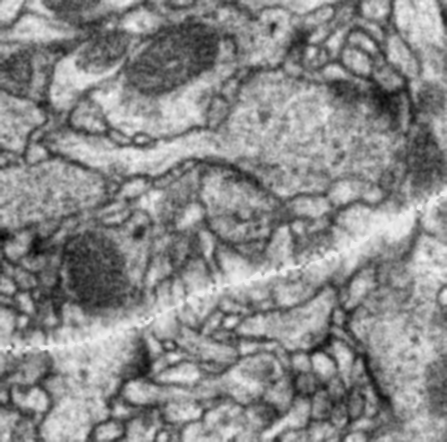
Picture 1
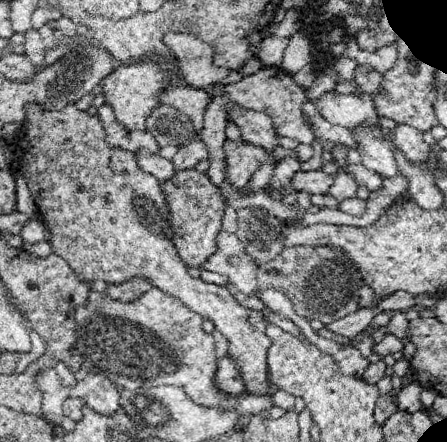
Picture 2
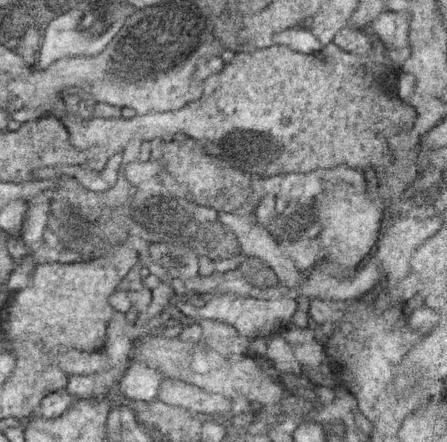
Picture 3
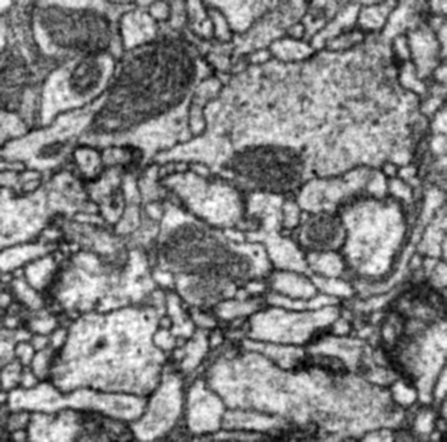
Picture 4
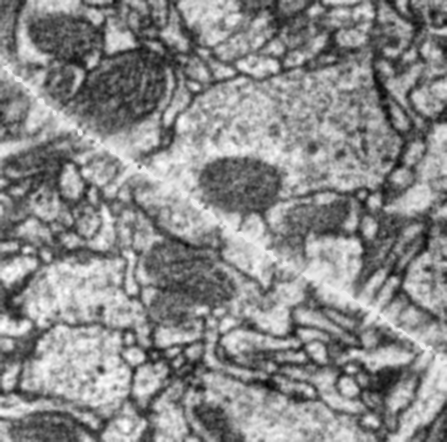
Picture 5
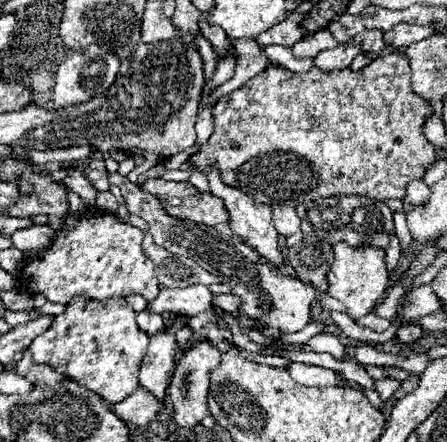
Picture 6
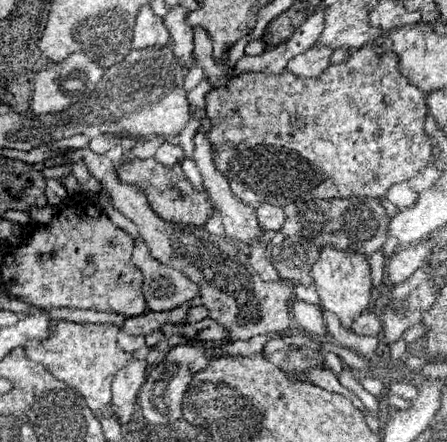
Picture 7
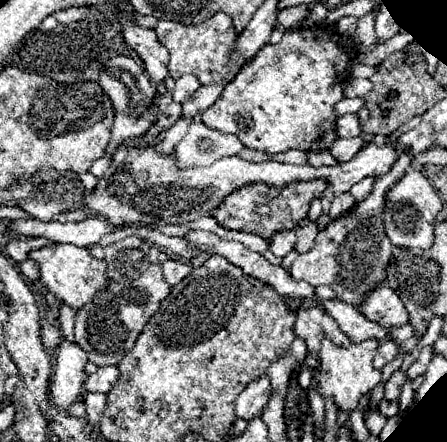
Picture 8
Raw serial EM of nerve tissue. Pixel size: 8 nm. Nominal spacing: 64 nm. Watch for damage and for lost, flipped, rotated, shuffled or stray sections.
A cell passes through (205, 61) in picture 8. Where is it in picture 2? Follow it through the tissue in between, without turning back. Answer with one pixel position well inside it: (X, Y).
(407, 250)

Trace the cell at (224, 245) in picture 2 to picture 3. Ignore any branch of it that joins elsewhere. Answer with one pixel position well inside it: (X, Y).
(139, 173)

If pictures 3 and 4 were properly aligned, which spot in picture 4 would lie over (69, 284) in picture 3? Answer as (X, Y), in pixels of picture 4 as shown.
(111, 332)

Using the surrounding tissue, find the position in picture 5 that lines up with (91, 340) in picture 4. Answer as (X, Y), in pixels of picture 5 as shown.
(61, 350)

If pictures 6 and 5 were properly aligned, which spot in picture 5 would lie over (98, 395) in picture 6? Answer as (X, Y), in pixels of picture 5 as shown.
(86, 418)

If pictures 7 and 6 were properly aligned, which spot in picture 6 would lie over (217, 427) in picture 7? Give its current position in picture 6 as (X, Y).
(239, 426)

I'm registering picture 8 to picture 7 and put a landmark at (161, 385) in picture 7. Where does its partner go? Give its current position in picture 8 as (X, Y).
(129, 85)

